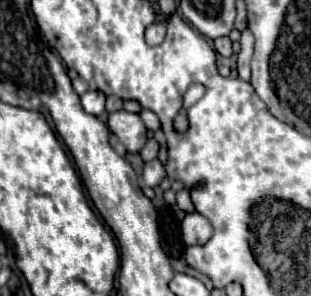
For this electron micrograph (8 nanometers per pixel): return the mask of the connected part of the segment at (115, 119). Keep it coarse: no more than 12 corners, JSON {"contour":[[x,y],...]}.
{"contour":[[116,111],[110,131],[128,153],[140,153],[146,127],[136,113]]}

